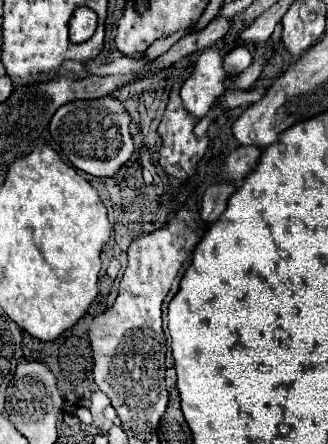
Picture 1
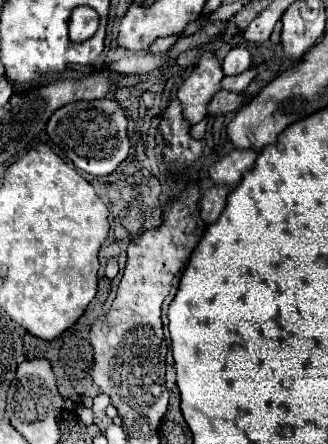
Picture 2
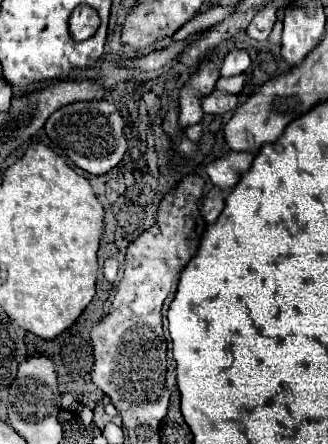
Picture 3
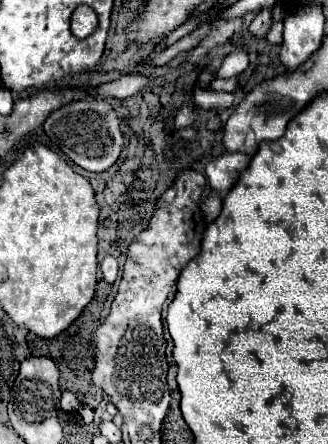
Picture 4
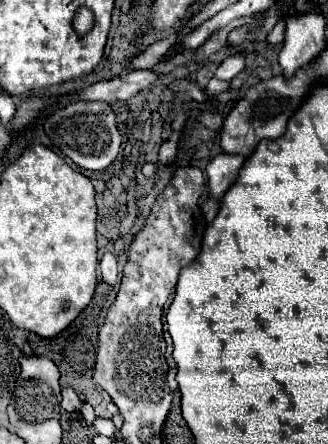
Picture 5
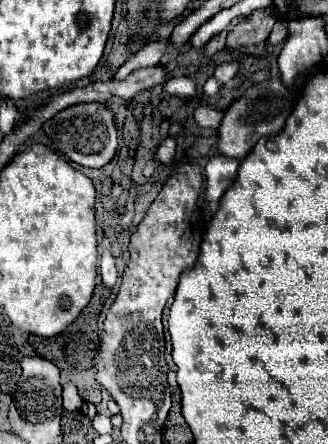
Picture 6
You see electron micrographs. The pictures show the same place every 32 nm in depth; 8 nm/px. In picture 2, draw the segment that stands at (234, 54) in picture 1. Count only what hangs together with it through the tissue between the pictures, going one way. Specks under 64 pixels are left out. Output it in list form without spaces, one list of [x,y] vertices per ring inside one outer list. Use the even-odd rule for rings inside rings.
[[[232,48],[222,62],[222,72],[224,72],[224,76],[242,74],[244,70],[250,68],[250,64],[252,62],[250,62],[250,54],[246,48]]]

